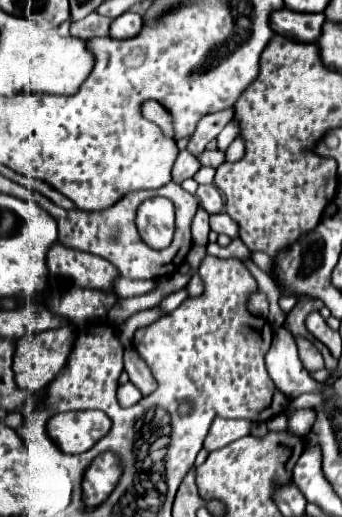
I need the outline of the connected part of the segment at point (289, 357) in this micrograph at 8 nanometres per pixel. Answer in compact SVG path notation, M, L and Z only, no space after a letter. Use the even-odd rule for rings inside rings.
M282 326L274 332L271 347L265 355L269 377L275 381L277 389L281 389L285 395L291 395L291 397L299 397L301 393L321 391L321 383L315 381L301 365L293 336L289 331L287 334L281 328L285 327ZM275 345L279 345L279 349Z

